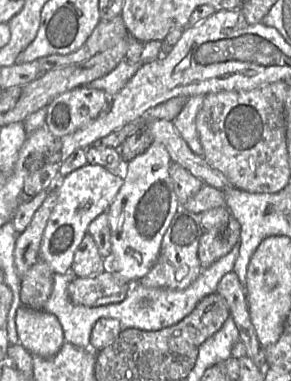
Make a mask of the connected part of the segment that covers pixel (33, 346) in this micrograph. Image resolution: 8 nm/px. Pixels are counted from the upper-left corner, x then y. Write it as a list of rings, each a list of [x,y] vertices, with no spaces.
[[[21,306],[16,313],[16,327],[20,344],[33,355],[51,358],[65,343],[58,318],[44,309]]]

